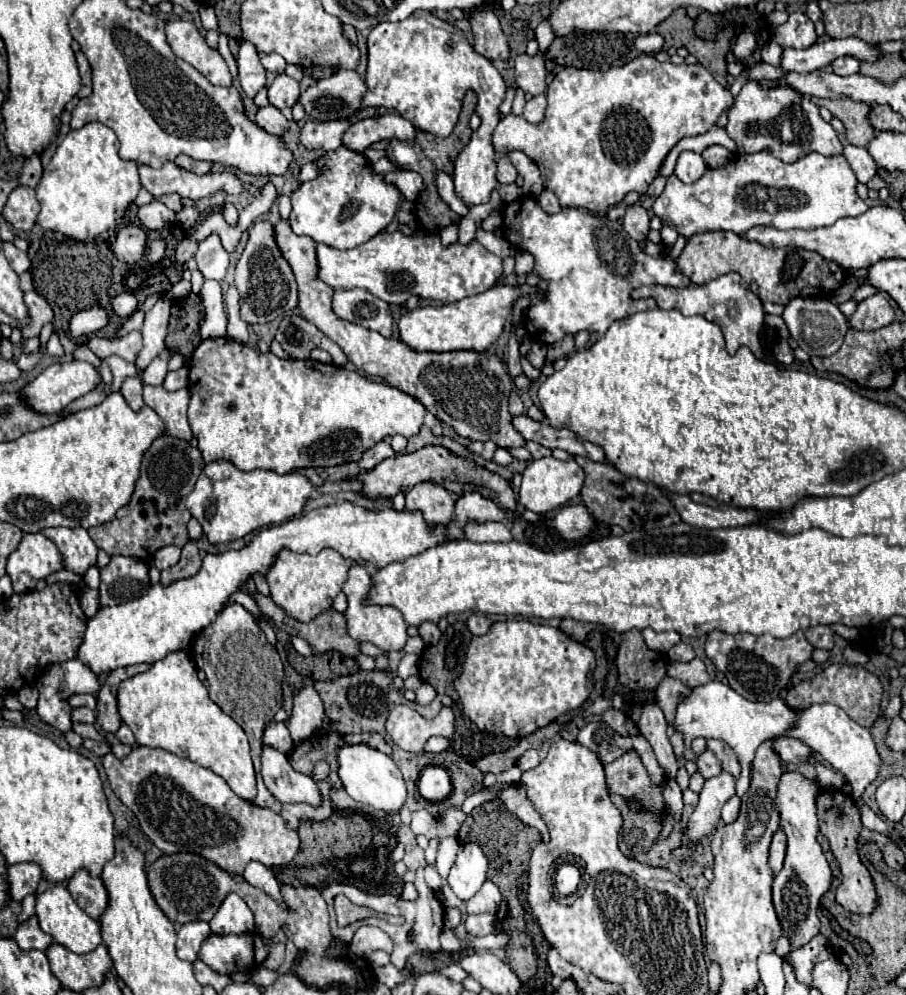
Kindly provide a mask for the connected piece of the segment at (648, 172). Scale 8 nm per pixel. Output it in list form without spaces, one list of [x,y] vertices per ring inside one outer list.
[[[639,55],[639,59],[607,71],[565,67],[547,89],[543,123],[531,125],[523,117],[509,113],[493,131],[493,149],[503,155],[511,149],[519,149],[531,157],[541,171],[545,189],[551,189],[563,207],[583,207],[593,213],[605,213],[633,191],[633,183],[651,183],[677,141],[707,133],[733,103],[735,97],[729,87],[715,81],[715,77],[699,65],[659,63],[651,55]]]

